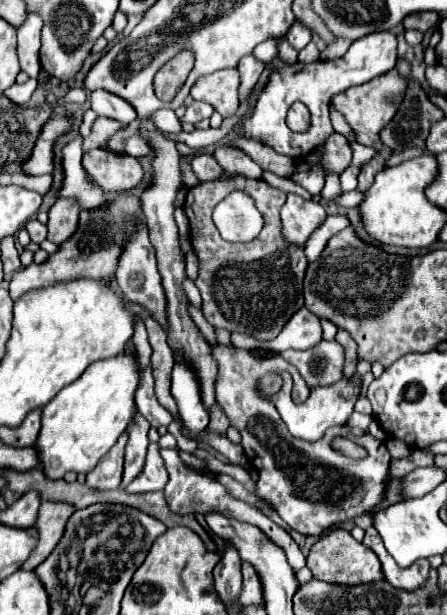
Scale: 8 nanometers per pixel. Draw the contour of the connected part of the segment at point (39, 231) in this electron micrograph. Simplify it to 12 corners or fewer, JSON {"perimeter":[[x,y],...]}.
{"perimeter":[[30,219],[25,226],[32,242],[47,237],[47,226]]}

